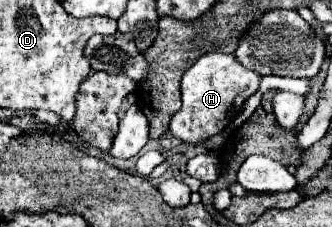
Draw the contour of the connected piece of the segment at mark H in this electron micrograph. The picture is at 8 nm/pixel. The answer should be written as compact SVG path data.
M205 53L183 75L181 81L183 107L171 117L169 131L173 133L175 139L187 145L193 147L203 145L207 139L221 133L225 125L241 113L243 103L253 93L257 93L259 83L261 83L261 75L243 67L233 55Z

